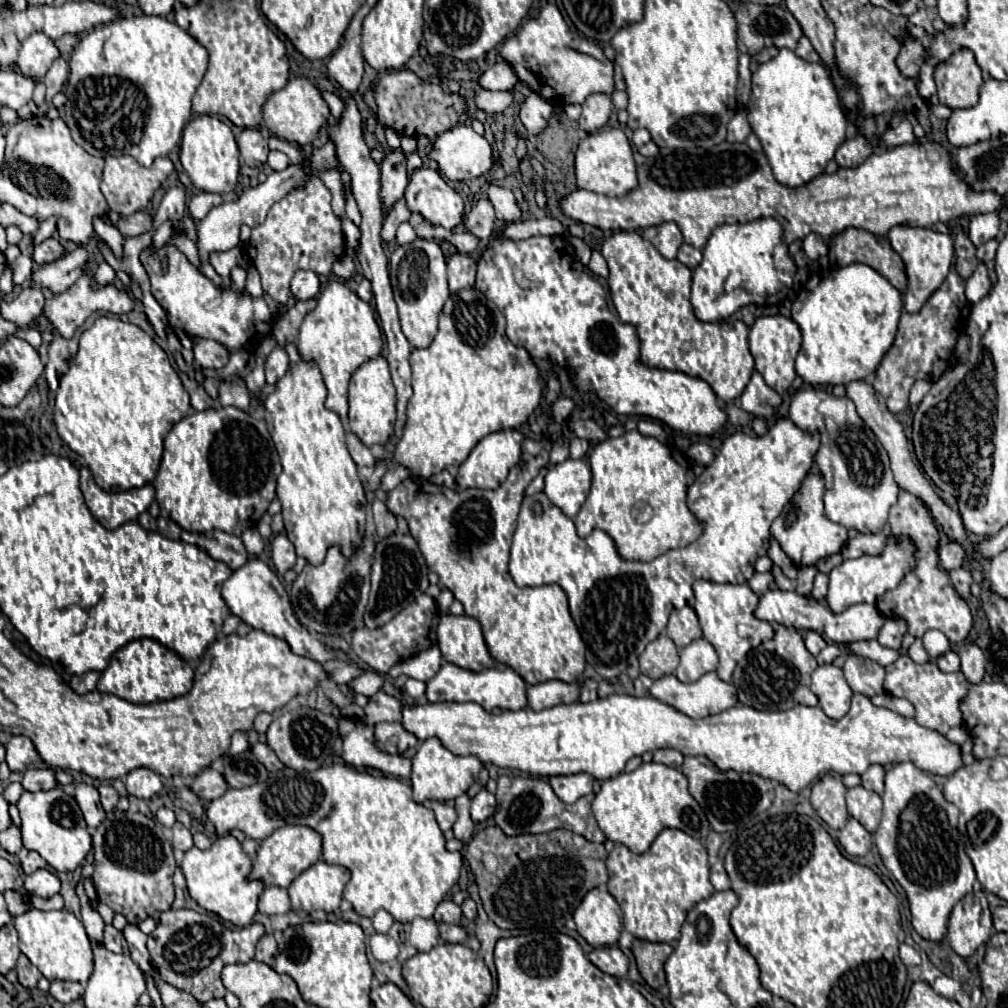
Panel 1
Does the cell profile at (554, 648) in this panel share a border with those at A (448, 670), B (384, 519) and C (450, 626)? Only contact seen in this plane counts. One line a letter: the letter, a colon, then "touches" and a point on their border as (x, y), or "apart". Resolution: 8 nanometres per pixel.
A: touches (515, 671)
B: touches (388, 509)
C: touches (483, 637)

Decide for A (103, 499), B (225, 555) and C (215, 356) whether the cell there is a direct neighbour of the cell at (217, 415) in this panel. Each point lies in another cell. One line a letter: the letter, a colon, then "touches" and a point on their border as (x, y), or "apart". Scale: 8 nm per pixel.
A: touches (154, 490)
B: touches (211, 530)
C: apart

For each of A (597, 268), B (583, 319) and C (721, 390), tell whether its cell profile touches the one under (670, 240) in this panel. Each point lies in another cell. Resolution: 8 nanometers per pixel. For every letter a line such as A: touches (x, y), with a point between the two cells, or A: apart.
A: apart
B: apart
C: touches (655, 248)

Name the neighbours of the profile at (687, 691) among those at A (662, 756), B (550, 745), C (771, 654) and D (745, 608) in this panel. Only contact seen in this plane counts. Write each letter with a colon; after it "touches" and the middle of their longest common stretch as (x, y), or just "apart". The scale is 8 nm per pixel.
A: apart
B: touches (686, 714)
C: touches (735, 690)
D: touches (721, 678)

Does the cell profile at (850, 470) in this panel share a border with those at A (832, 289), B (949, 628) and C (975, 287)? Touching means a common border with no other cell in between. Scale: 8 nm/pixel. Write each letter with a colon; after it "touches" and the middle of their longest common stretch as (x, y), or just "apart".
A: touches (815, 385)
B: touches (893, 506)
C: apart

